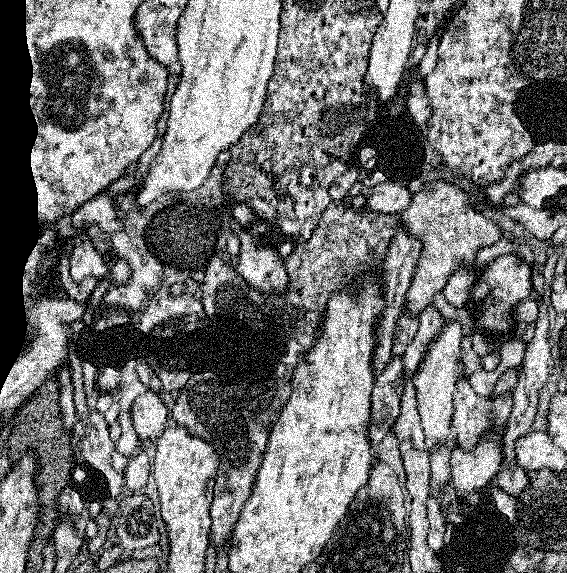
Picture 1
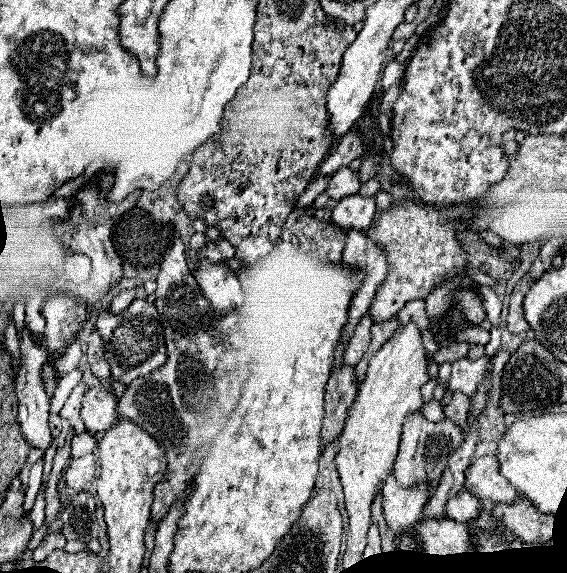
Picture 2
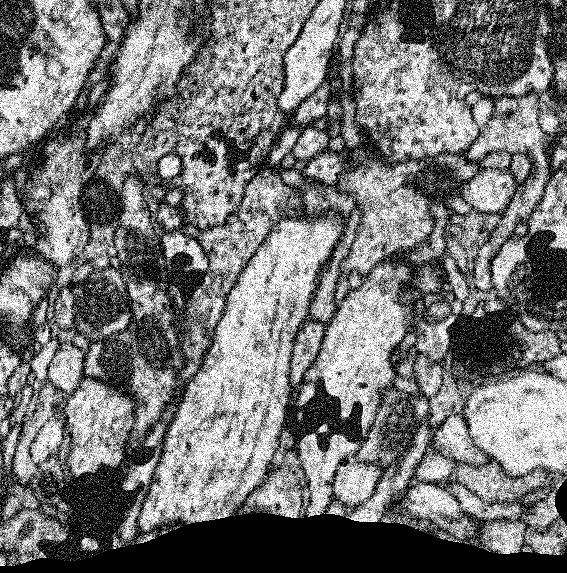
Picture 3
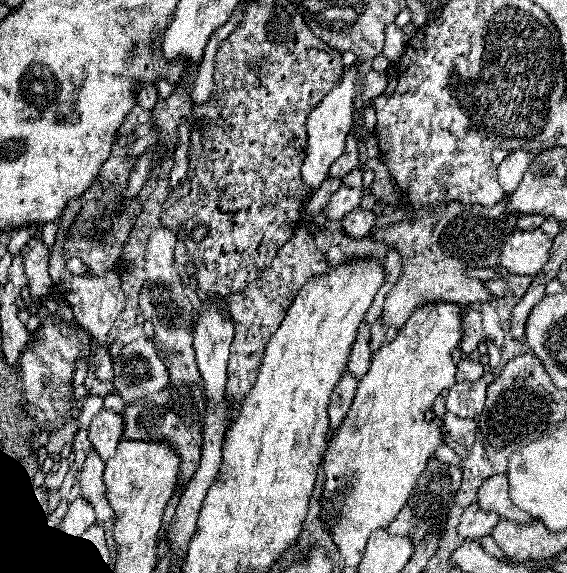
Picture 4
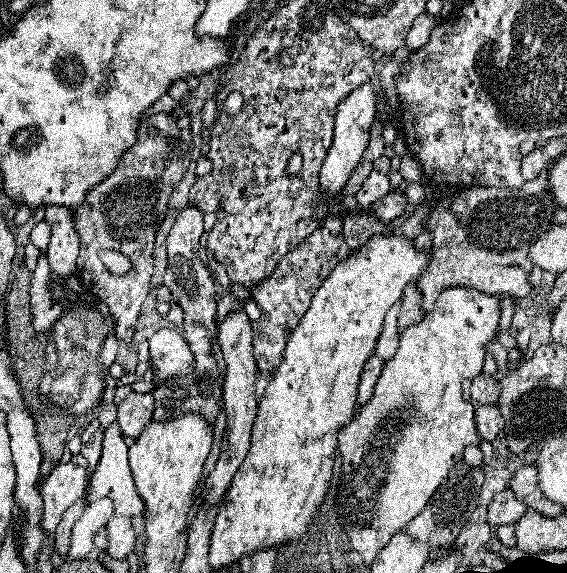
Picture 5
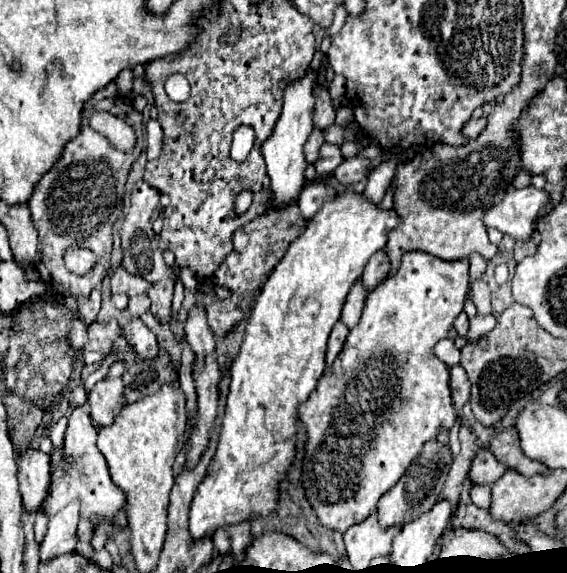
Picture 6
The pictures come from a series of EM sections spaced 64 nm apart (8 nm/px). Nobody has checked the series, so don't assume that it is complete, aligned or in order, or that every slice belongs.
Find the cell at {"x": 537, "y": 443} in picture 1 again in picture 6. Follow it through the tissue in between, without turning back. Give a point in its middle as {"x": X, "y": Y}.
{"x": 506, "y": 448}

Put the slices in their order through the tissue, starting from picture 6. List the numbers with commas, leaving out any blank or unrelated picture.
6, 5, 4, 3, 2, 1

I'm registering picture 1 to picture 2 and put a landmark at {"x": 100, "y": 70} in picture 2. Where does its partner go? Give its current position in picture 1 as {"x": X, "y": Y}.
{"x": 128, "y": 73}

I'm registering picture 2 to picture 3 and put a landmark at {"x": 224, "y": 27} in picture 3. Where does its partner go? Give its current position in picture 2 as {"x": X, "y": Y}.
{"x": 262, "y": 65}

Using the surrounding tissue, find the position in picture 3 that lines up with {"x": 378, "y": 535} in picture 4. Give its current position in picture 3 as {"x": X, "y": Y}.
{"x": 341, "y": 475}

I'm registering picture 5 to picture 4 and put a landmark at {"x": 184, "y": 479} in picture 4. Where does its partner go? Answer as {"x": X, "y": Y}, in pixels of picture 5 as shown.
{"x": 209, "y": 466}

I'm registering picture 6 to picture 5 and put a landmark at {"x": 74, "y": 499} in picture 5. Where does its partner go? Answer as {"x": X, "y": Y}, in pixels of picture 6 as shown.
{"x": 49, "y": 492}

